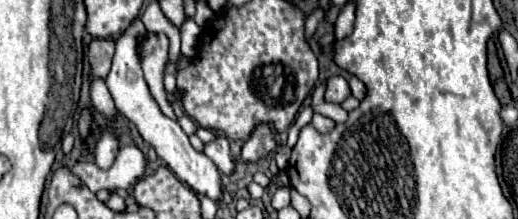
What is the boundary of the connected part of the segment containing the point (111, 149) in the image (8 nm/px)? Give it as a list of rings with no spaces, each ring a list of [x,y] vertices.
[[[105,130],[105,132],[101,134],[101,138],[97,140],[97,146],[95,146],[95,152],[93,152],[95,164],[97,164],[99,168],[103,168],[103,170],[109,168],[109,166],[113,164],[113,160],[115,160],[117,150],[119,150],[117,138],[111,136],[109,130]]]

